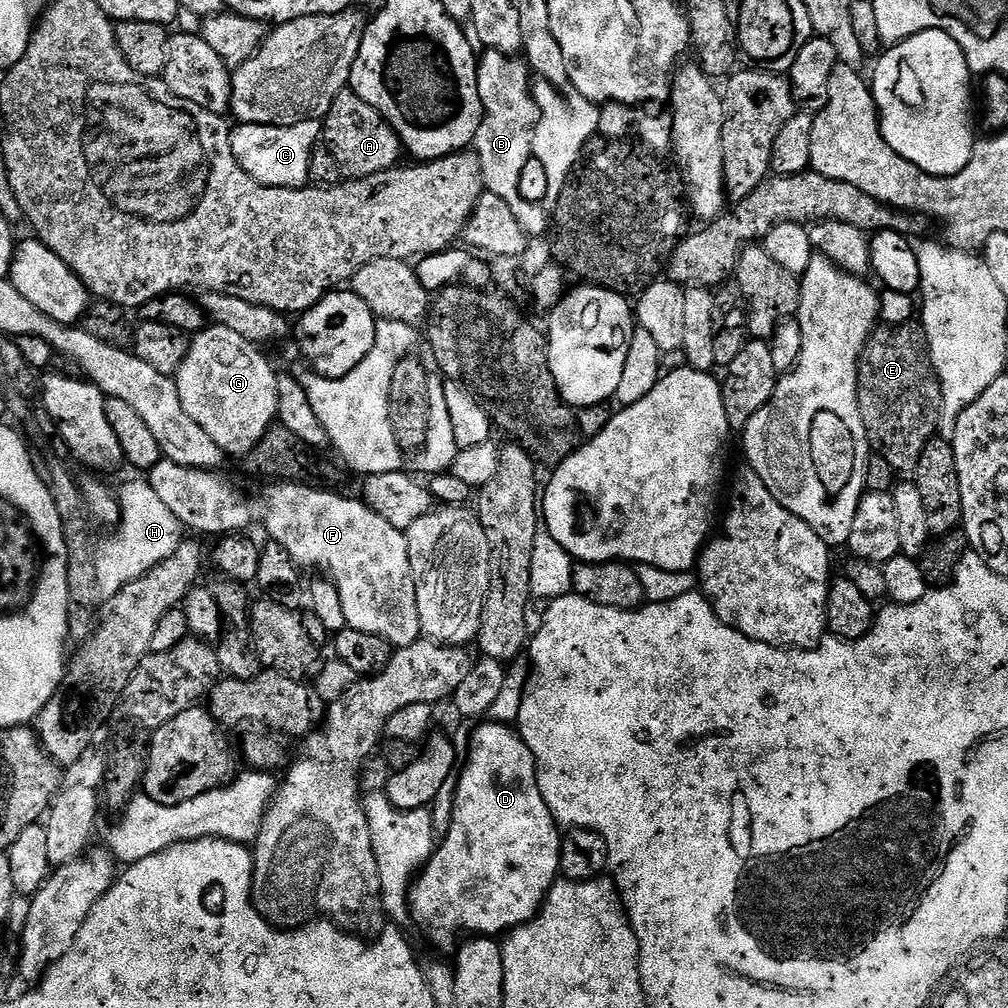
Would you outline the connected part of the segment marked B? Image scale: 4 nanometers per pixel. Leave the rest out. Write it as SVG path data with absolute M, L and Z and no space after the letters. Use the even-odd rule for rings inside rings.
M488 50L479 57L478 94L482 98L484 120L476 131L474 151L479 159L480 178L485 191L497 194L510 206L514 218L530 238L545 235L550 228L546 208L525 199L520 190L522 170L526 170L529 160L533 159L532 136L539 115L533 83L527 63L515 55Z

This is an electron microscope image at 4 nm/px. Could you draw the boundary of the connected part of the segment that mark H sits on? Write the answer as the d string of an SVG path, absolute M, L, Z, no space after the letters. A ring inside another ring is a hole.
M147 479L132 480L124 489L119 489L120 522L115 525L113 536L99 541L95 549L98 586L104 598L113 596L122 586L142 578L154 566L158 566L174 550L178 550L182 539L182 526L174 514L154 494Z

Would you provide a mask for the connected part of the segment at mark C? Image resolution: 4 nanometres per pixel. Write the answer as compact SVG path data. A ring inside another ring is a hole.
M321 121L298 122L294 126L279 128L278 126L266 126L265 124L240 124L231 129L232 149L234 158L260 184L268 188L303 188L308 184L308 171L310 170L310 154L321 143Z

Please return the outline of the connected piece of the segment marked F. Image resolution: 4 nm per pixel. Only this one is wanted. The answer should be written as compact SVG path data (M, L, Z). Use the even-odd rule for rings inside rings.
M276 482L271 485L272 489L268 492L268 501L264 504L264 524L268 527L268 536L278 542L278 546L286 549L286 554L290 554L290 558L301 569L321 568L321 573L326 574L327 579L336 585L338 590L338 598L342 598L342 610L346 613L346 622L348 627L354 630L362 630L366 634L378 634L382 638L386 638L396 648L405 648L421 639L420 619L418 618L418 598L416 597L416 575L412 572L410 566L410 550L408 549L408 538L405 533L399 532L394 526L390 526L390 522L386 522L386 518L382 518L382 514L374 514L374 510L364 503L363 499L356 498L351 500L348 496L339 496L336 492L319 492L316 488L307 488L304 482Z

